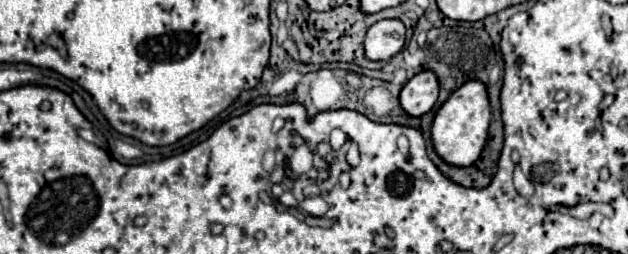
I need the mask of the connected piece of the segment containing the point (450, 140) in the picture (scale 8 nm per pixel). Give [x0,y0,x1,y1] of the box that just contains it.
[432,81,490,167]

